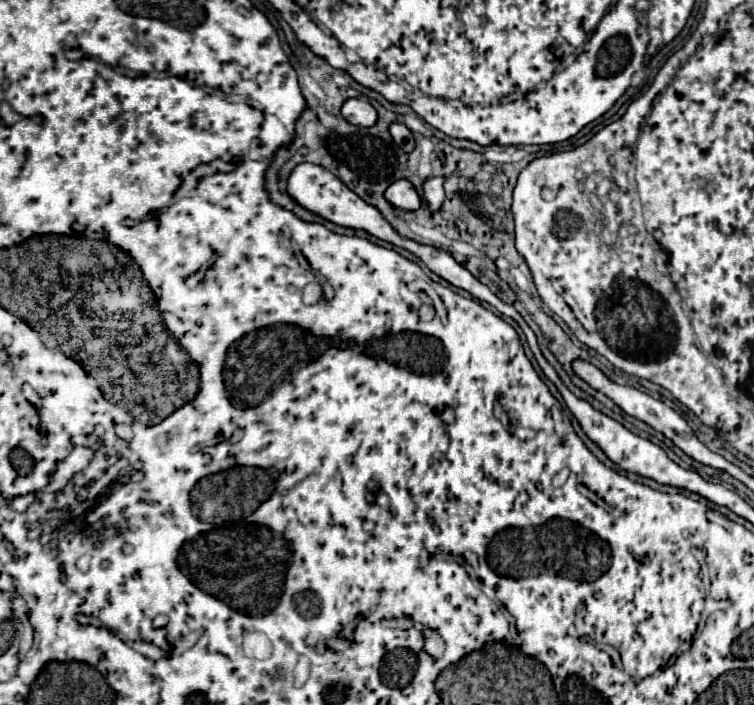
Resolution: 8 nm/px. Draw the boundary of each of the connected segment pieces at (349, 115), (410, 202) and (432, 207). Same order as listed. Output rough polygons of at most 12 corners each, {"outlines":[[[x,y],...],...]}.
{"outlines":[[[360,98],[342,104],[342,116],[354,126],[372,126],[376,110]],[[408,180],[388,186],[390,206],[418,210],[420,196]],[[442,178],[422,184],[430,212],[438,212],[446,200]]]}

